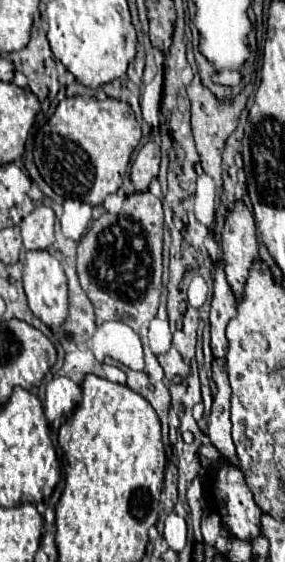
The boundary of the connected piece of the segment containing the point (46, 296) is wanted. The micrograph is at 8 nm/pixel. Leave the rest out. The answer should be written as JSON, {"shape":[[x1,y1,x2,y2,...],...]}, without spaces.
{"shape":[[47,250,27,252,25,268,23,268,23,286,25,286,25,294,27,294,33,316,37,316,47,328,59,328,65,324,67,314,69,314,67,278,57,258,53,258]]}

